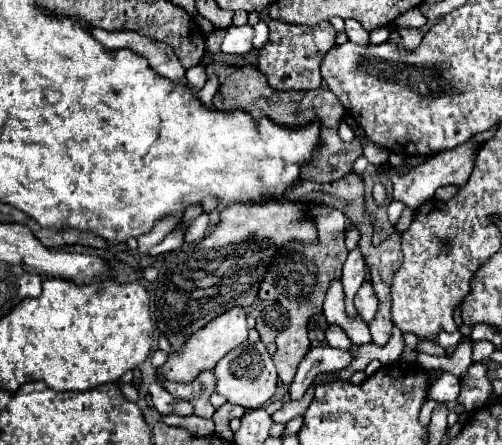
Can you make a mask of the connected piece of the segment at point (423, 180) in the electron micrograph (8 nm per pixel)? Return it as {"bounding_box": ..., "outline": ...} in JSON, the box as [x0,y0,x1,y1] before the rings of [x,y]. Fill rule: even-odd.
{"bounding_box":[393,142,477,210],"outline":[[[465,142],[461,146],[457,146],[455,150],[447,150],[435,156],[429,156],[423,162],[411,169],[407,176],[393,176],[393,198],[395,200],[403,200],[409,208],[417,210],[423,202],[431,200],[435,190],[439,186],[447,186],[447,184],[455,184],[455,186],[463,186],[469,176],[471,176],[471,168],[475,166],[475,152],[477,152],[477,144],[475,142]]]}

